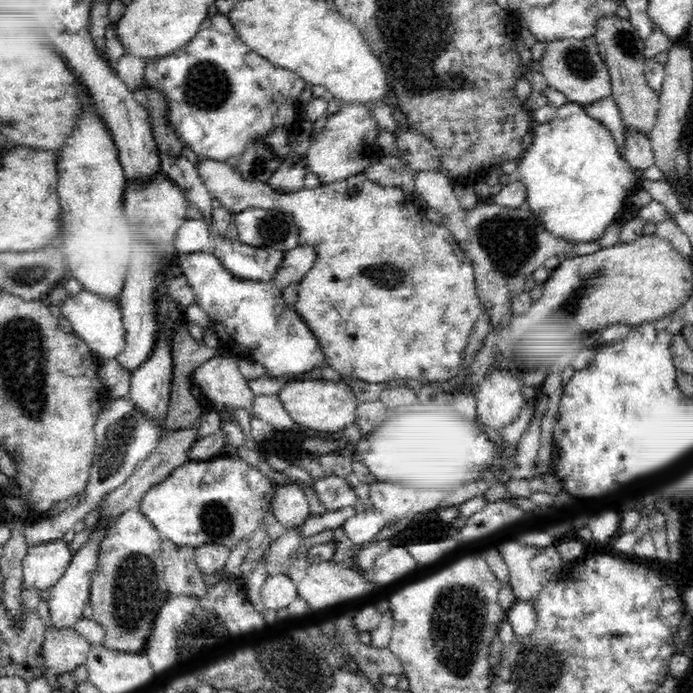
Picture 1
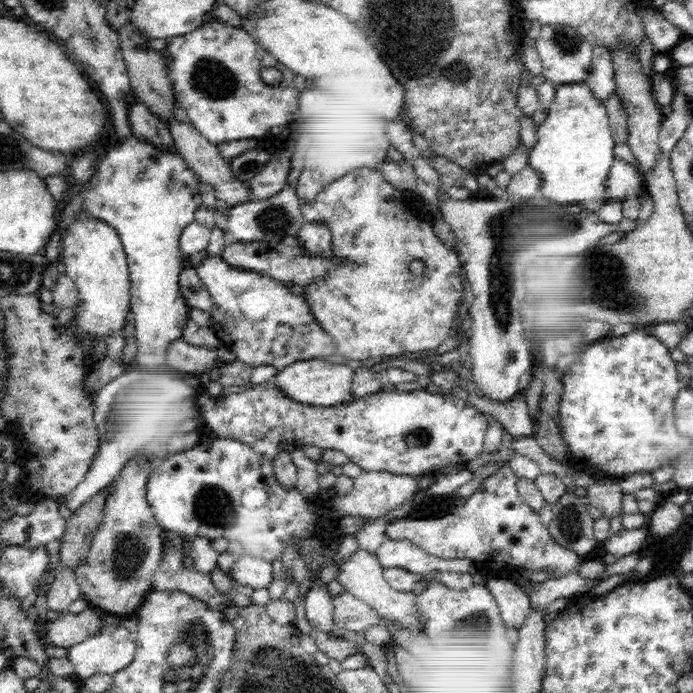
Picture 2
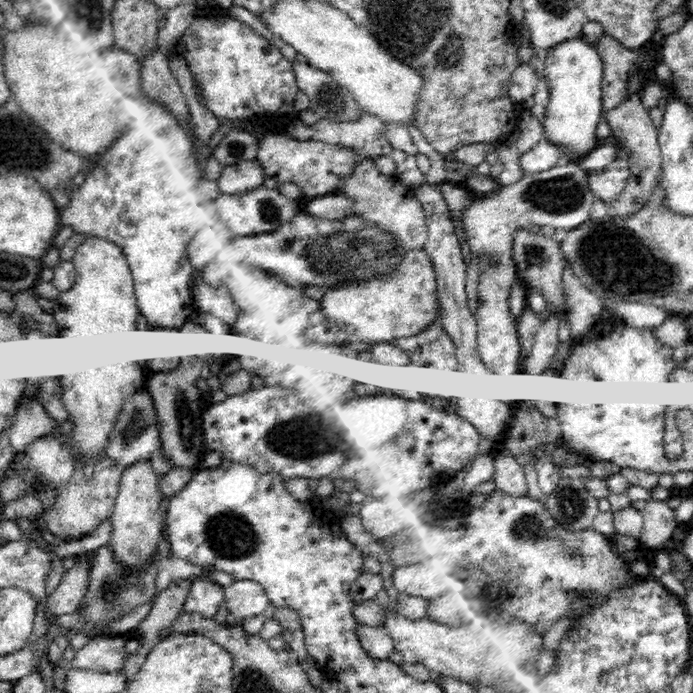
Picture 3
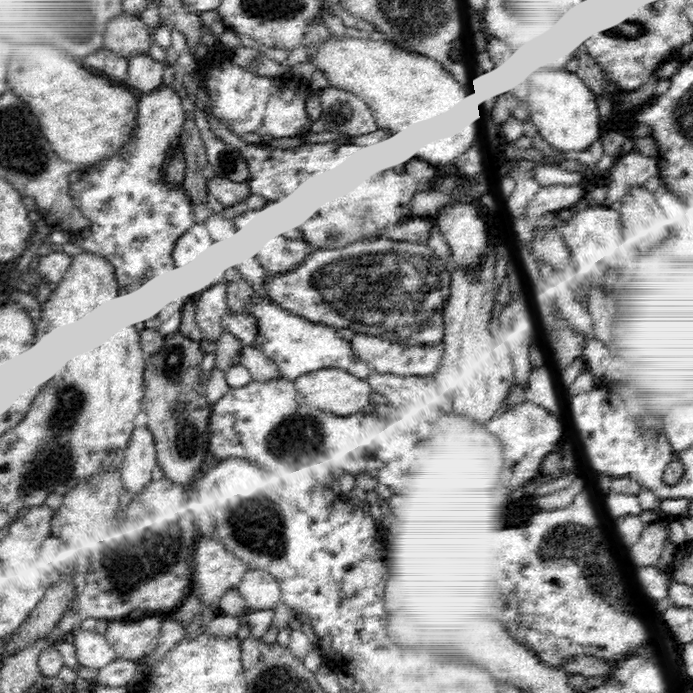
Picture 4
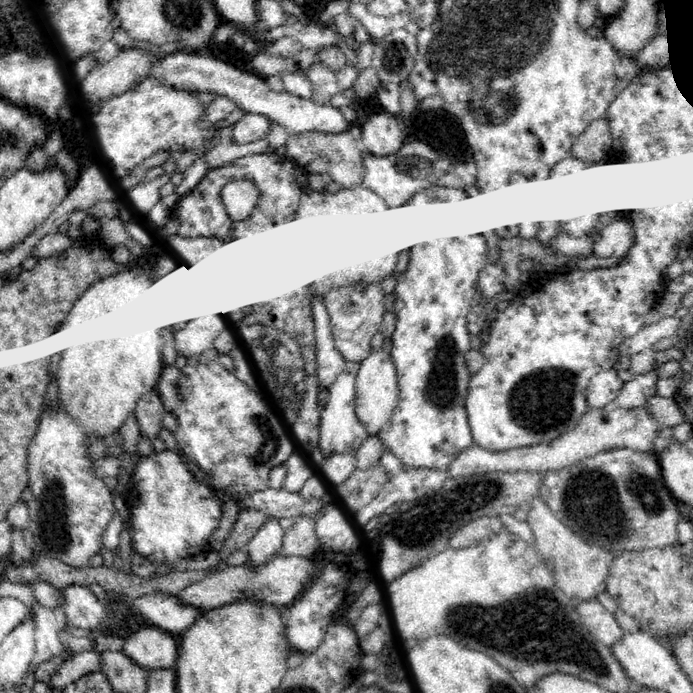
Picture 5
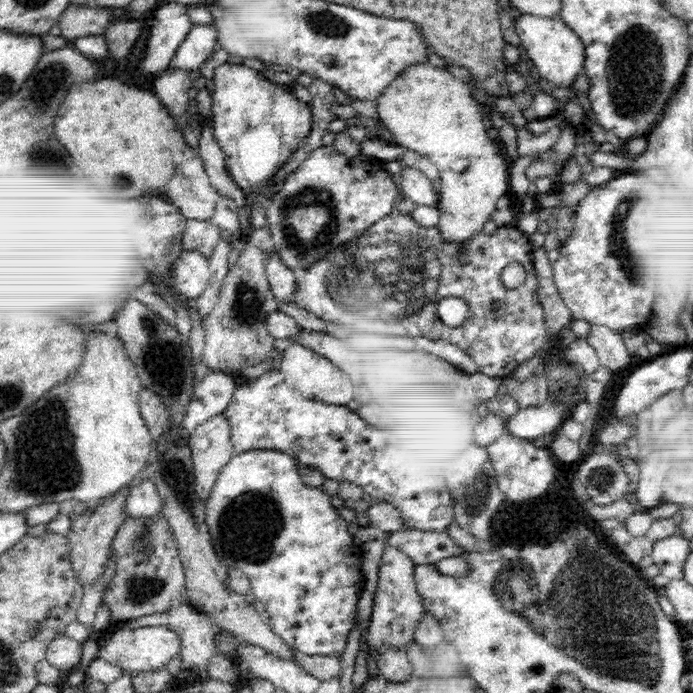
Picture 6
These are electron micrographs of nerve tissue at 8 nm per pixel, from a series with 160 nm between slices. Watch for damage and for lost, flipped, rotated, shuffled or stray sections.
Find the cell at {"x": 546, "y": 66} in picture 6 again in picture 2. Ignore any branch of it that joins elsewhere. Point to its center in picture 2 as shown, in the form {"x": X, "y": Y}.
{"x": 575, "y": 151}

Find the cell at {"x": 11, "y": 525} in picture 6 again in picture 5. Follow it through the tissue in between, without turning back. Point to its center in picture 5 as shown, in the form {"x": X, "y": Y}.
{"x": 649, "y": 664}

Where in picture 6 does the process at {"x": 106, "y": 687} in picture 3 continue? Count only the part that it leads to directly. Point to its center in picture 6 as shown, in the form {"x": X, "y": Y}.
{"x": 64, "y": 653}

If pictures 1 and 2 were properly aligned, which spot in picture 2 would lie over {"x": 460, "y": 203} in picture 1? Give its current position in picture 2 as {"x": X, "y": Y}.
{"x": 456, "y": 195}

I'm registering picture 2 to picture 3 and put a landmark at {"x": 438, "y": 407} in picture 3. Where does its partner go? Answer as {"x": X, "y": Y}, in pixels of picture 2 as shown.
{"x": 443, "y": 404}

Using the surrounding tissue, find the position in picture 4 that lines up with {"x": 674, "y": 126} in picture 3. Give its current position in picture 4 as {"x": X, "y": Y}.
{"x": 670, "y": 176}

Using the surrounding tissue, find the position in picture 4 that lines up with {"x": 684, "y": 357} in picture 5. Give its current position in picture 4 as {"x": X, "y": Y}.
{"x": 265, "y": 676}

